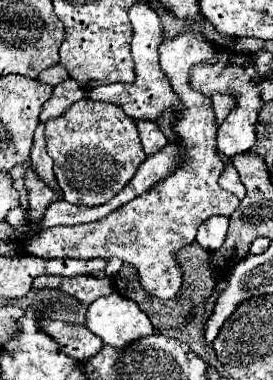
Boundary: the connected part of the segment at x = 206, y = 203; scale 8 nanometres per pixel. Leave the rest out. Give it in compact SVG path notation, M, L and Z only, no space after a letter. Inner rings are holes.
M194 27L174 39L168 39L160 45L160 65L166 71L166 75L172 79L172 89L178 93L184 111L178 115L178 121L174 123L174 131L178 133L178 141L186 147L188 157L186 161L174 171L172 177L162 179L150 193L144 193L142 197L136 197L134 201L122 205L122 209L116 209L104 219L74 225L74 227L50 227L40 233L36 233L30 241L26 241L26 251L30 251L36 257L44 259L120 259L130 265L134 265L140 273L142 287L160 299L174 299L180 285L182 285L182 273L178 265L174 263L174 253L190 245L196 237L196 229L202 221L206 221L212 215L230 215L240 199L234 193L224 191L218 185L218 177L224 169L222 161L216 155L216 123L214 123L214 111L210 101L202 97L202 93L192 91L188 85L188 69L198 61L210 61L214 59L214 45L206 37L202 37L200 27Z

